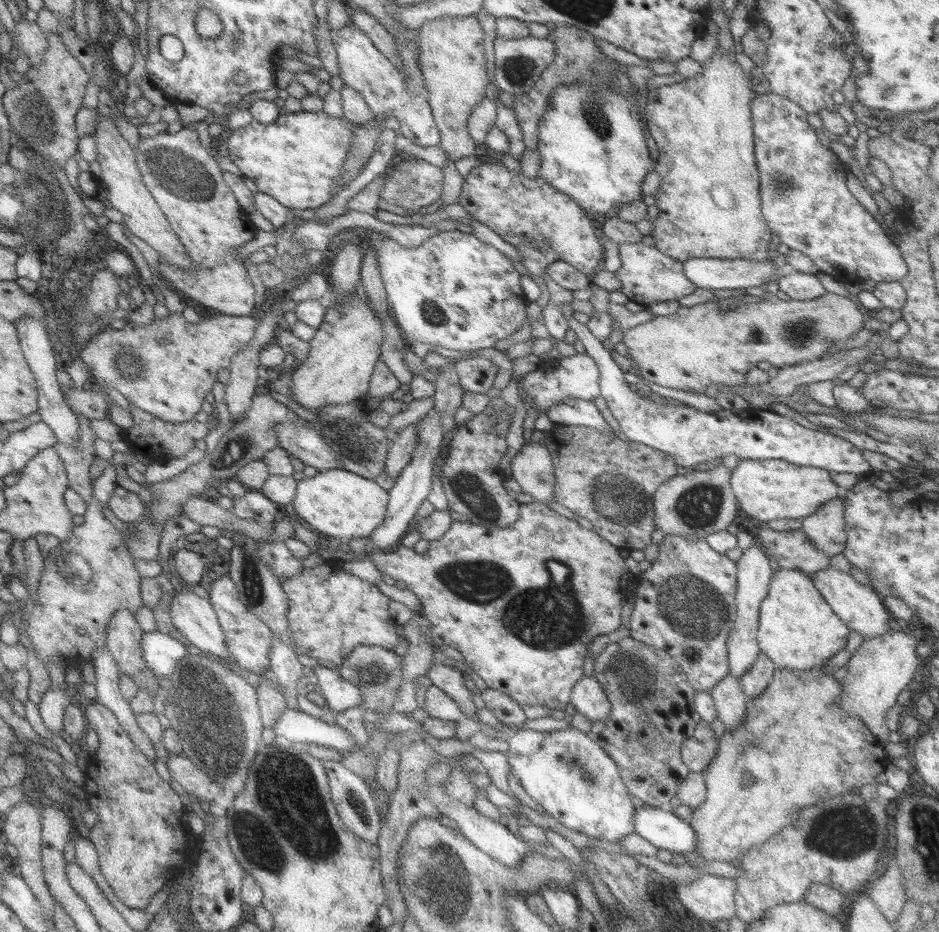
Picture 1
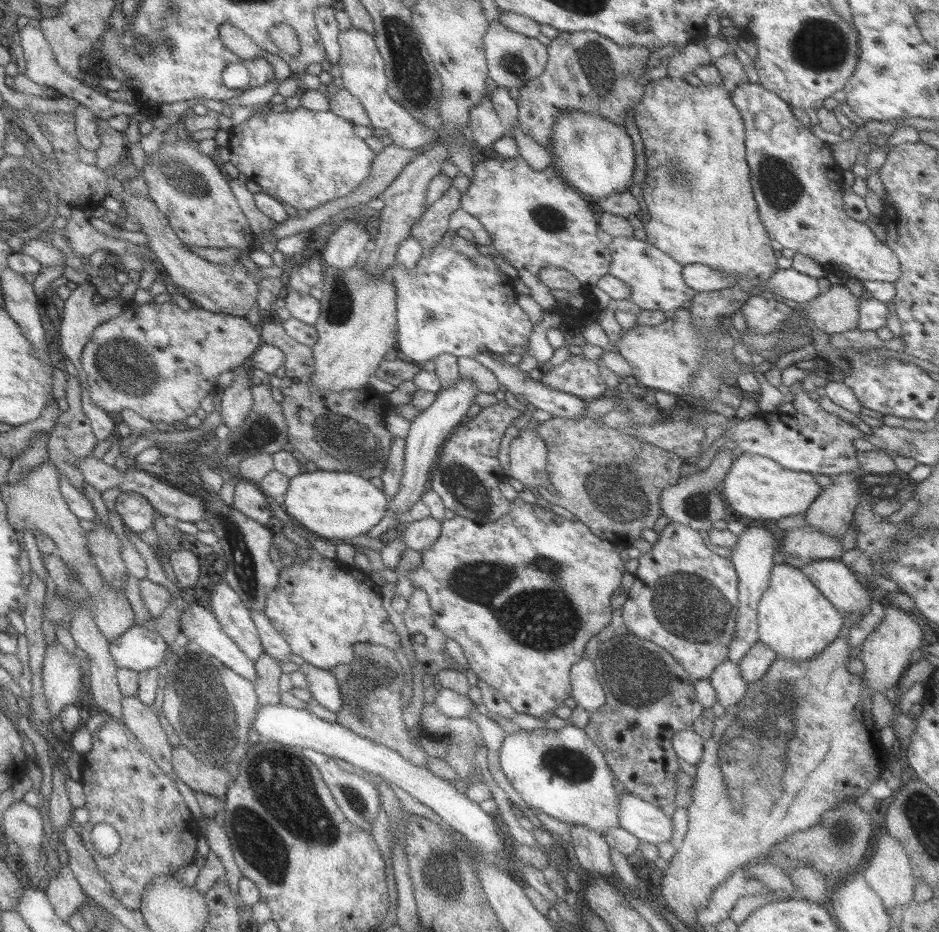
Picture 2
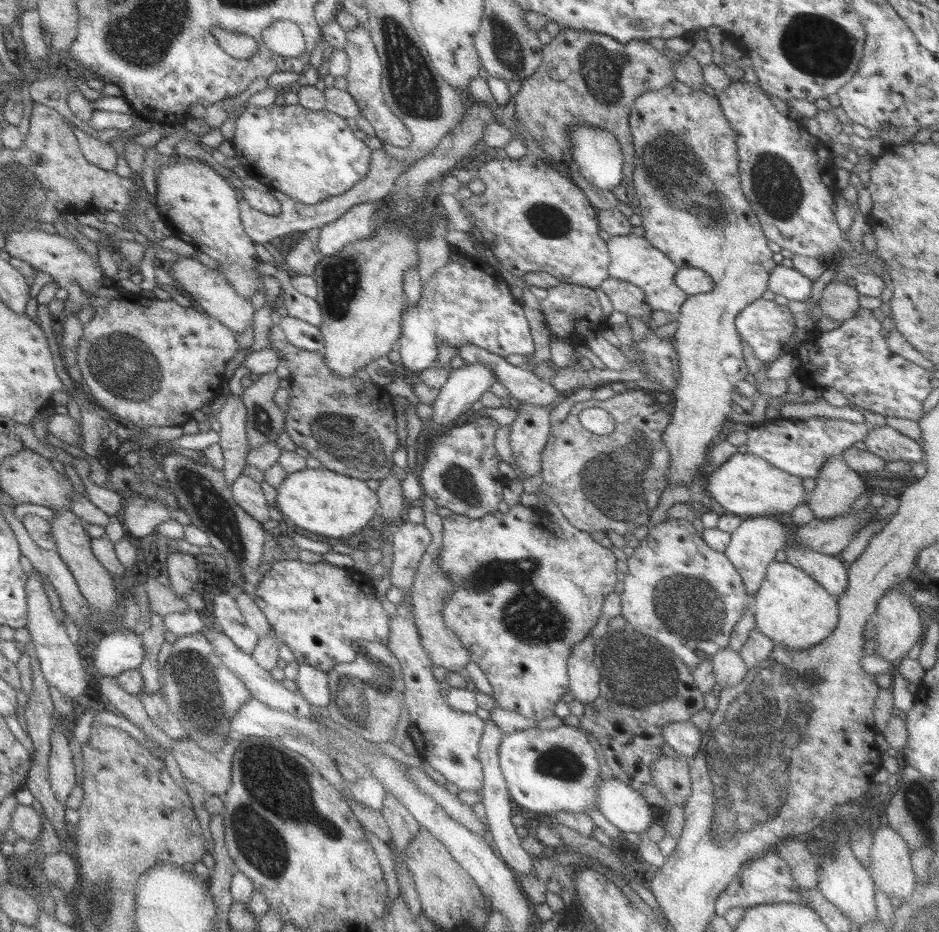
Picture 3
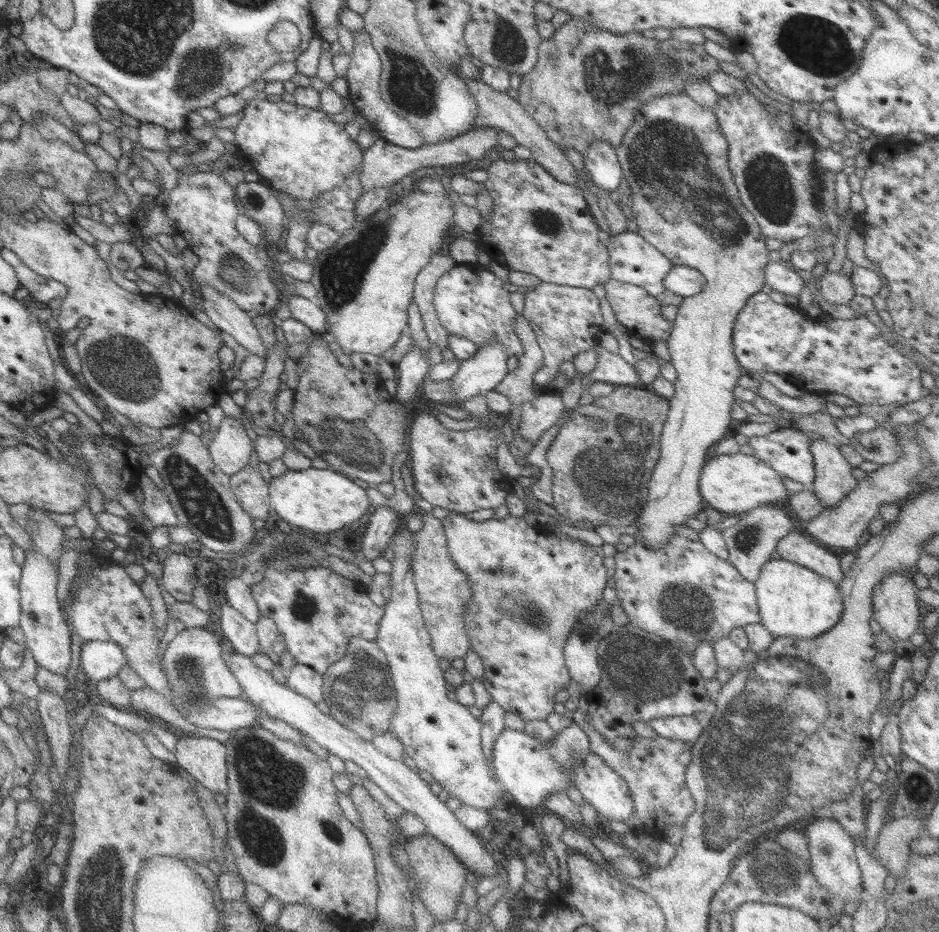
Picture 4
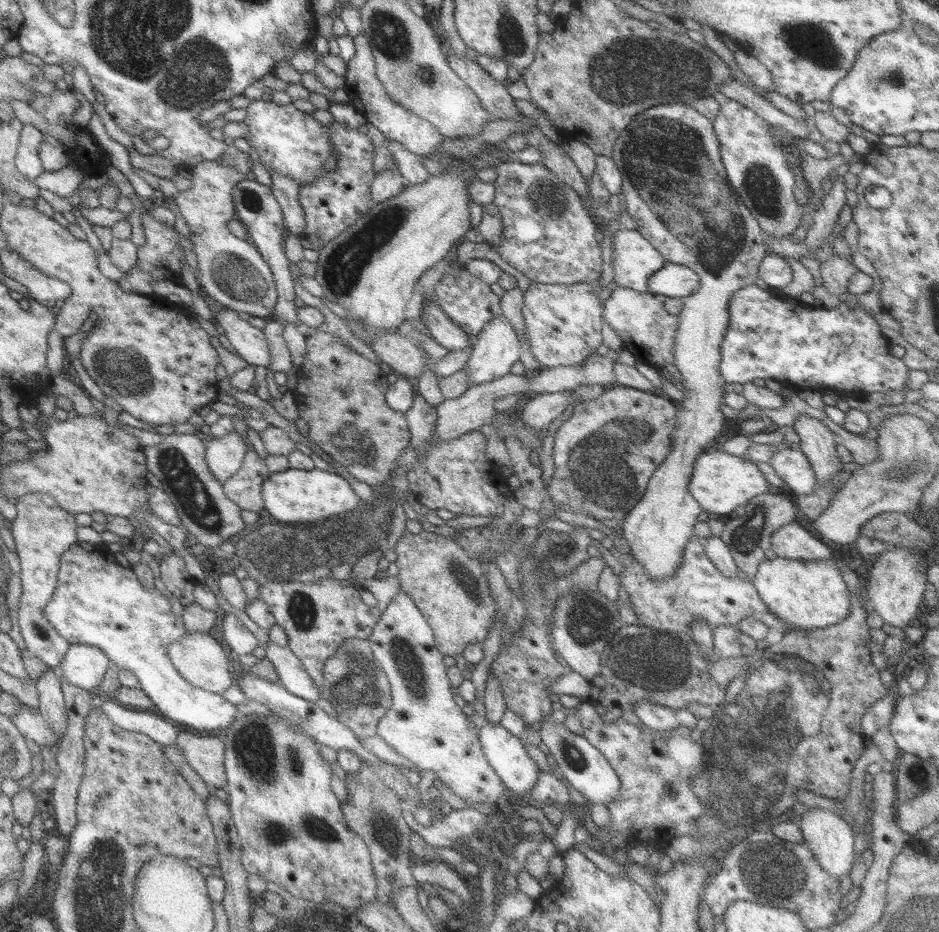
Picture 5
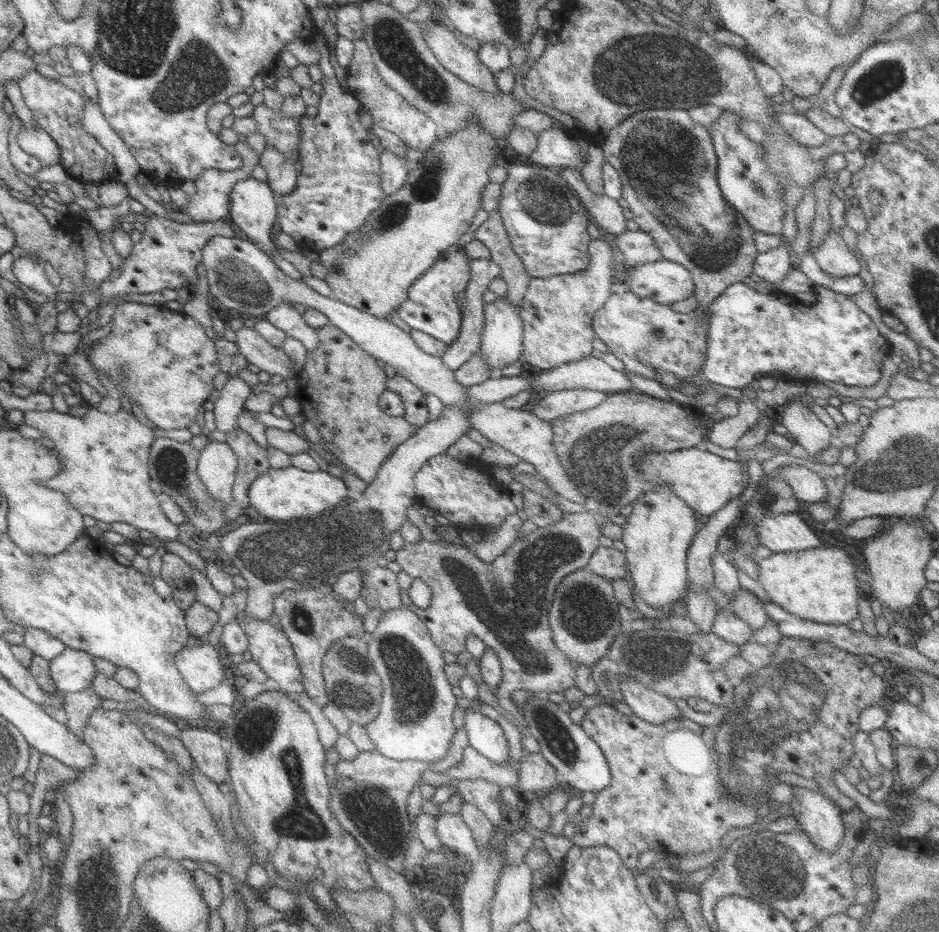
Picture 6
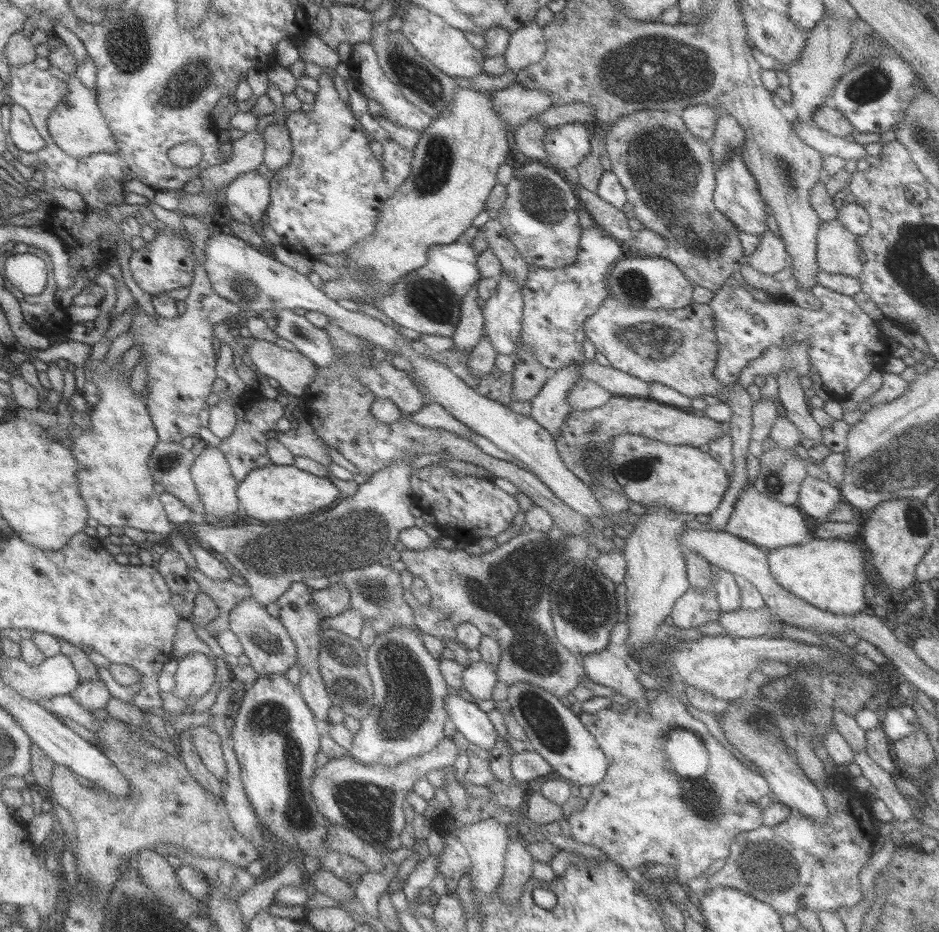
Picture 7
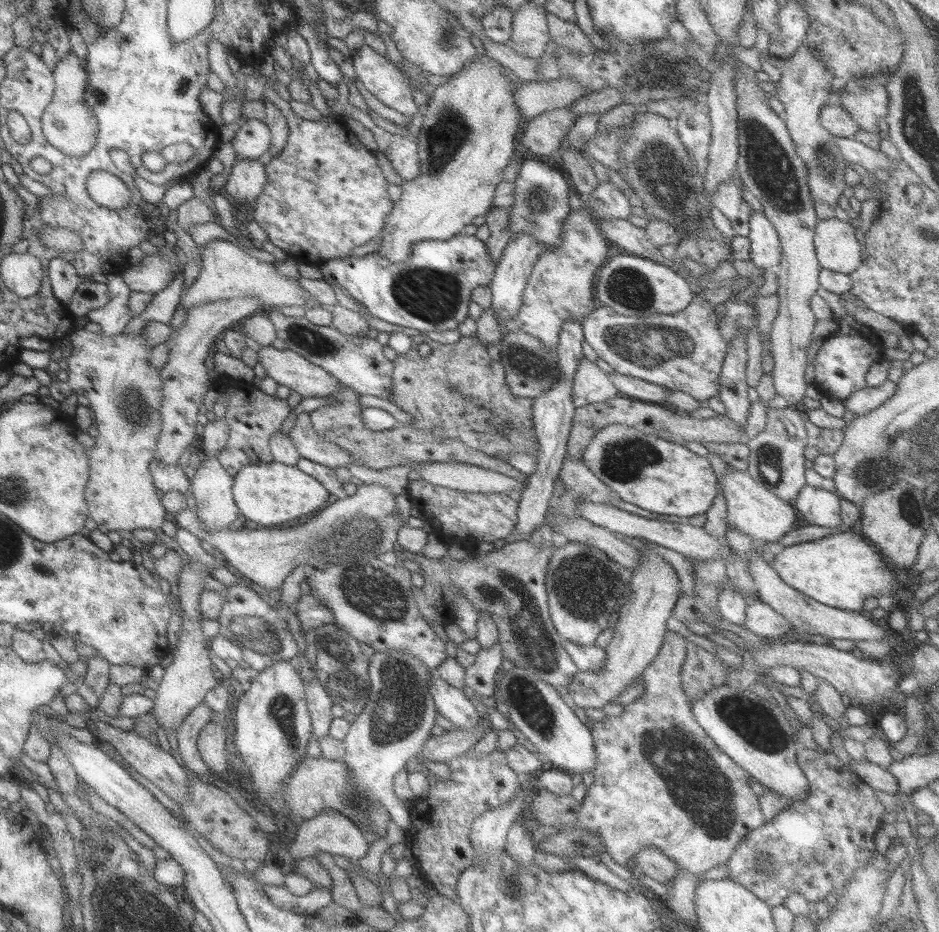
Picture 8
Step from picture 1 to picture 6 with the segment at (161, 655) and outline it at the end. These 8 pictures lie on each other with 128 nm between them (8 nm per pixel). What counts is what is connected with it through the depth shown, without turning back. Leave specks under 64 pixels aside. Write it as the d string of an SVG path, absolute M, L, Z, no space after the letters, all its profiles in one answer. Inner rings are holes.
M65 647L61 654L48 661L48 676L59 695L90 688L95 673L92 656L80 650Z

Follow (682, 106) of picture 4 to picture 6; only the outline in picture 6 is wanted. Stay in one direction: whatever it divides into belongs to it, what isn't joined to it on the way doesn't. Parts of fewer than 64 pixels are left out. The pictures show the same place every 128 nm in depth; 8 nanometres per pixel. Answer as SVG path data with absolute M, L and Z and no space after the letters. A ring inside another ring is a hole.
M647 109L640 113L633 113L631 116L624 118L615 128L612 128L601 144L601 150L603 151L604 162L608 162L619 175L621 190L620 197L625 200L629 212L631 212L631 220L638 226L638 230L651 237L654 247L659 251L661 259L673 262L674 264L683 266L683 269L687 270L688 274L691 274L691 282L693 282L695 297L695 311L703 312L703 321L705 325L708 325L709 312L707 307L723 293L723 290L727 289L734 283L741 283L744 278L750 277L751 267L753 267L753 260L758 254L754 245L754 230L747 224L747 221L736 213L735 210L724 201L722 194L720 193L718 184L716 183L716 156L712 147L710 134L708 130L700 124L694 123L689 116L689 113L683 109ZM661 485L637 498L620 526L619 542L625 547L624 559L626 570L633 580L633 592L651 608L673 603L685 592L686 554L698 529L693 512L685 502Z

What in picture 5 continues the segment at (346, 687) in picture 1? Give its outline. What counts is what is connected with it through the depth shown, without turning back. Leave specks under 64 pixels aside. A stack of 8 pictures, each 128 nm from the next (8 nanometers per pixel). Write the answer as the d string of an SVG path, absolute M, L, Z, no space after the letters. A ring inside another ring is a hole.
M268 641L265 646L265 658L271 662L279 683L289 694L302 698L307 702L314 702L321 697L321 691L309 678L301 661L288 649Z

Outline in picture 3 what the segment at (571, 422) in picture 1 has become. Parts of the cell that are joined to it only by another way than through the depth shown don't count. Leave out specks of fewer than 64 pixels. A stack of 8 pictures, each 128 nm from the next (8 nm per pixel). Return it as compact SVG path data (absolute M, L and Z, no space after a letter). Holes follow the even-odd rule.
M475 346L457 347L457 356L468 364L482 363L491 366L495 381L503 385L507 395L514 401L533 407L547 407L560 403L564 394L554 390L552 386L531 371L520 366L507 363L500 357Z

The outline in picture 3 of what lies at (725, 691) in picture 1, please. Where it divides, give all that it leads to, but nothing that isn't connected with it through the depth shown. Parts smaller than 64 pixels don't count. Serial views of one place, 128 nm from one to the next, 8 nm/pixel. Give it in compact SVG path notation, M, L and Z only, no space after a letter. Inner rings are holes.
M728 647L719 649L709 659L714 681L722 689L726 686L735 686L748 671L747 665L738 653Z

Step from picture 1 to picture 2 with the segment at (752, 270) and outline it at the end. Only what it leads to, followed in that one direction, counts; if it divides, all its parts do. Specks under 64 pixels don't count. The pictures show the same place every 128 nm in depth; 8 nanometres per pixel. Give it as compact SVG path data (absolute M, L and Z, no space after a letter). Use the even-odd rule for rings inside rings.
M689 264L682 267L681 280L697 295L701 293L722 292L732 286L731 276L721 274L703 264Z

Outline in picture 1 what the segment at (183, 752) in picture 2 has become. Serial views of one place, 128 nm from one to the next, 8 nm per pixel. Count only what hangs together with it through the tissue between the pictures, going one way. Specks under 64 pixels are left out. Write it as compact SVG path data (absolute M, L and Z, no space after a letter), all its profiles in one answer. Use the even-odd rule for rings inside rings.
M171 755L165 762L171 780L175 781L194 800L211 802L223 790L211 781L194 763L183 755Z

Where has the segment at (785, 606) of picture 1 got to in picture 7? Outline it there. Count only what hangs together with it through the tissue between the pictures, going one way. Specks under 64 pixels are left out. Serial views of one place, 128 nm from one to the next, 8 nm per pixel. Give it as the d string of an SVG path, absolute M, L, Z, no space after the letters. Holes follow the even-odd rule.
M811 538L801 544L771 549L766 554L765 561L767 561L770 575L783 590L788 590L793 596L803 599L803 602L808 602L819 610L825 610L831 614L840 614L841 616L851 616L861 613L865 606L863 585L867 582L865 569L869 564L865 552L862 550L863 546L854 545L853 539L821 540Z

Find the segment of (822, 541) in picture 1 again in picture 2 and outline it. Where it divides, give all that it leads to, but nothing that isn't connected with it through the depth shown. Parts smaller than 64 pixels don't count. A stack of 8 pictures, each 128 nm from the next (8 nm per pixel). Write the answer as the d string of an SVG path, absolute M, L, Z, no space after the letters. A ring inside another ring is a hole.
M855 473L837 474L833 483L822 487L819 496L804 512L807 525L841 541L850 527L859 492L864 488L855 481Z

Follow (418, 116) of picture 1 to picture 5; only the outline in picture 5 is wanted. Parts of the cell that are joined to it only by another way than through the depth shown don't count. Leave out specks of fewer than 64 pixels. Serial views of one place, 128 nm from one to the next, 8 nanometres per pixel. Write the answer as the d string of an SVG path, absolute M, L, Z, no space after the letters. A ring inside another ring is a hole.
M361 32L353 38L354 53L346 62L342 96L353 108L361 114L367 124L375 126L379 132L390 142L400 144L407 152L423 157L437 148L442 139L440 134L427 122L411 114L407 109L395 104L393 99L387 96L379 79L375 77L375 64L371 47L367 37Z

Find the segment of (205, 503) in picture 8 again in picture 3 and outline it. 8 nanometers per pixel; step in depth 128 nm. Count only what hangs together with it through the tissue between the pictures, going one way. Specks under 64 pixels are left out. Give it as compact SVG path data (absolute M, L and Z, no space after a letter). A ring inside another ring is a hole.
M232 394L226 396L225 404L221 406L216 418L219 423L216 443L220 446L223 456L221 473L230 488L230 484L243 473L246 464L245 453L249 450L245 438L245 406L241 399Z

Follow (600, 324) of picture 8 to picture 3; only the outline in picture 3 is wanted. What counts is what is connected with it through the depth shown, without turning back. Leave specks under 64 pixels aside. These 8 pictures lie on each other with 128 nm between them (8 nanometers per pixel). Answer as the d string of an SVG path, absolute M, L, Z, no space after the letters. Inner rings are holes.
M608 276L599 284L598 290L607 296L613 311L625 314L627 317L632 316L651 330L649 316L652 310L647 307L643 292L639 288Z

